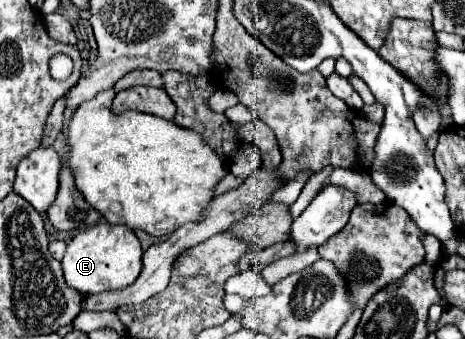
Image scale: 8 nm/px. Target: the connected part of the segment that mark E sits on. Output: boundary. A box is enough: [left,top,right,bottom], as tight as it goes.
[62,220,142,294]

